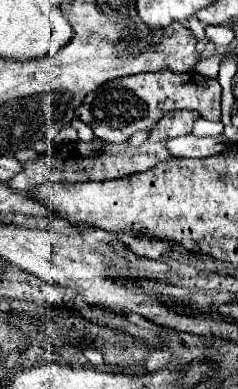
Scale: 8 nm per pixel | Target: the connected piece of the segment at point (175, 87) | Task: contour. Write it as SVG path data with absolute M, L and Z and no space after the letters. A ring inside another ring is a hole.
M169 70L115 78L89 92L75 116L83 120L97 138L107 142L125 142L133 132L153 128L171 110L195 110L205 120L221 120L221 86L217 80L201 78L197 72L175 74Z

